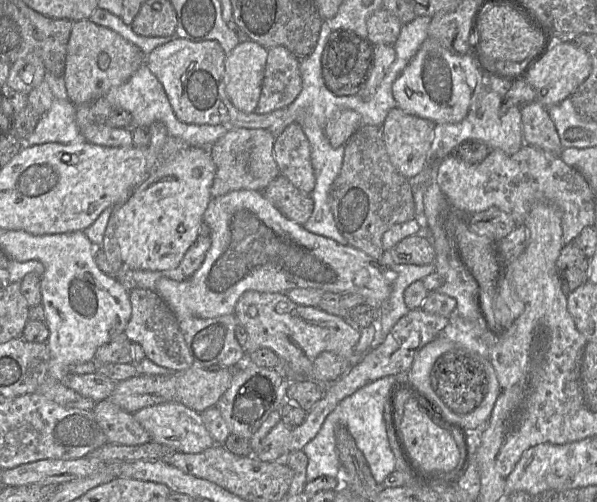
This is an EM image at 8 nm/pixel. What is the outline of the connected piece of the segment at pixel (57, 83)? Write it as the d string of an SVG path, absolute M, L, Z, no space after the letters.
M46 71L44 80L48 83L54 99L49 111L41 115L33 133L24 139L25 148L44 143L84 142L76 123L77 105L69 100L64 78Z

